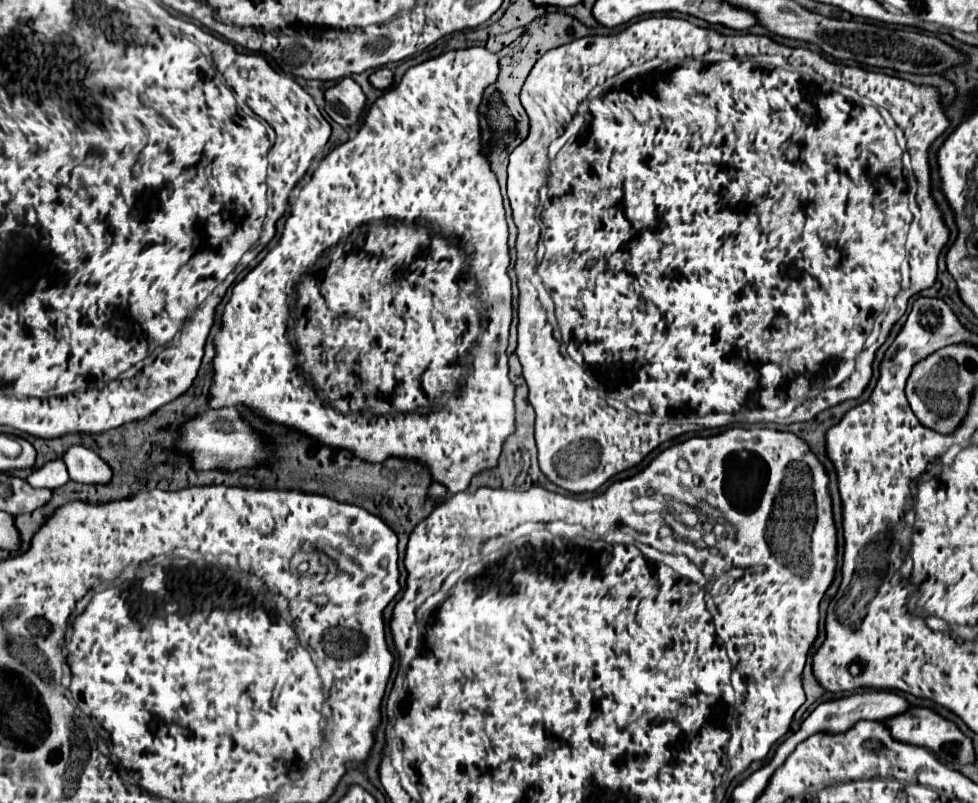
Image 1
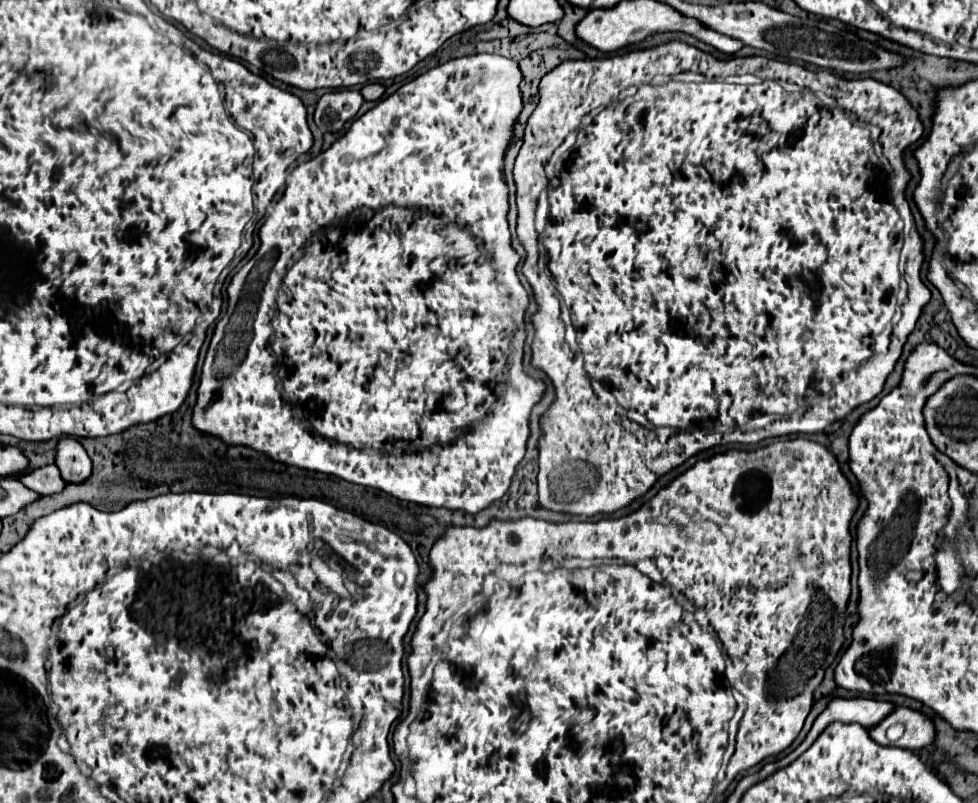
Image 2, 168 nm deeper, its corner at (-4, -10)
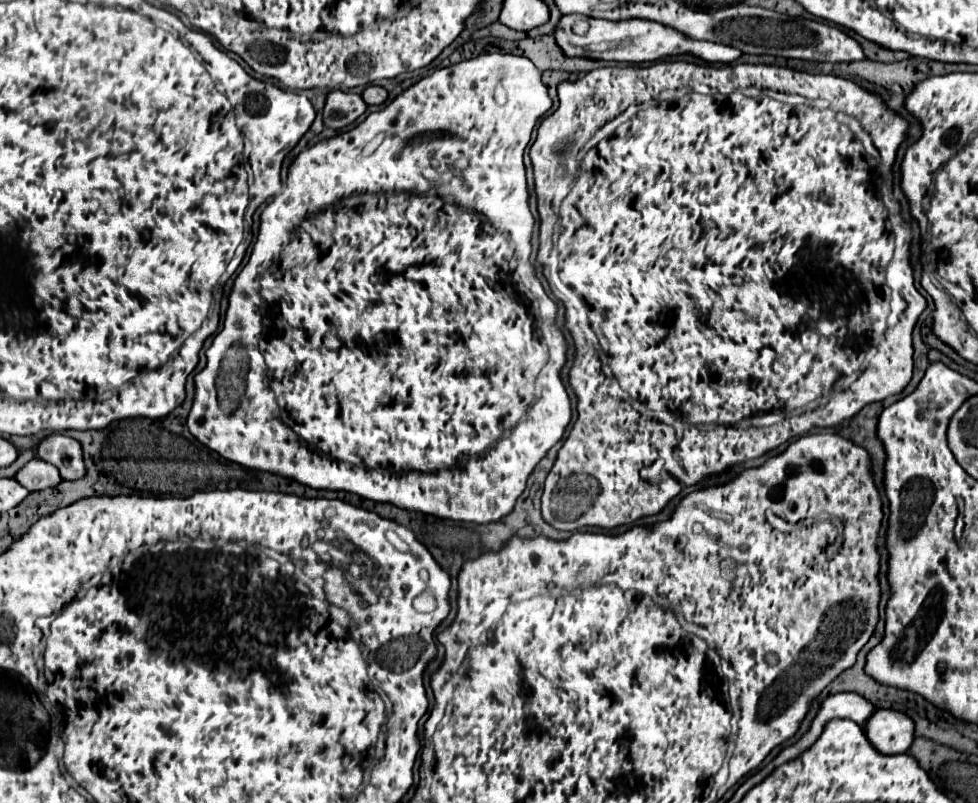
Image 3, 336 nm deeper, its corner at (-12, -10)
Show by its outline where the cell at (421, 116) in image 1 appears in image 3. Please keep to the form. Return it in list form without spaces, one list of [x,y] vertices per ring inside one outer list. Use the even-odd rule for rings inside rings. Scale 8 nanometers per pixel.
[[[497,52],[497,54],[481,54],[481,56],[477,56],[477,58],[471,58],[471,60],[463,60],[463,62],[459,62],[459,64],[453,64],[453,66],[447,66],[447,68],[441,68],[441,70],[437,70],[437,72],[433,72],[431,76],[427,76],[427,78],[423,78],[423,80],[419,80],[417,84],[413,84],[411,88],[407,88],[405,92],[401,92],[389,106],[385,106],[383,110],[377,110],[377,112],[371,112],[361,124],[357,124],[353,130],[349,130],[349,132],[341,132],[341,134],[337,134],[337,136],[333,136],[333,138],[327,138],[327,140],[321,140],[321,142],[317,142],[315,146],[311,146],[311,148],[305,148],[295,160],[293,160],[293,164],[291,164],[291,168],[289,168],[289,176],[287,176],[287,184],[285,184],[285,190],[263,210],[263,214],[261,214],[261,228],[259,228],[259,234],[257,234],[257,242],[255,242],[255,246],[253,246],[253,252],[251,252],[251,258],[249,258],[249,262],[247,262],[247,266],[239,272],[239,276],[235,278],[235,282],[233,282],[233,288],[231,288],[231,294],[229,294],[229,308],[227,308],[227,312],[225,312],[225,322],[223,322],[223,330],[213,338],[213,344],[211,344],[211,348],[205,352],[207,354],[207,366],[199,372],[199,374],[195,374],[195,400],[193,400],[193,406],[191,406],[191,412],[189,412],[189,416],[187,416],[187,428],[189,428],[189,432],[203,444],[203,446],[207,446],[209,450],[213,450],[213,452],[217,452],[221,458],[225,458],[225,460],[229,460],[229,462],[235,462],[235,464],[239,464],[239,466],[243,466],[243,468],[249,468],[249,470],[257,470],[257,472],[269,472],[269,474],[279,474],[279,476],[283,476],[283,478],[289,478],[289,480],[295,480],[295,482],[299,482],[299,484],[305,484],[305,486],[309,486],[309,488],[315,488],[315,490],[335,490],[335,492],[339,492],[339,490],[343,490],[343,492],[351,492],[351,494],[357,494],[357,496],[361,496],[361,498],[367,498],[367,500],[373,500],[373,502],[389,502],[389,504],[393,504],[393,506],[397,506],[397,508],[403,508],[403,510],[409,510],[409,512],[421,512],[421,514],[427,514],[427,516],[435,516],[435,518],[443,518],[443,520],[455,520],[455,522],[475,522],[475,524],[489,524],[489,522],[499,522],[503,516],[507,516],[511,510],[513,510],[513,506],[515,506],[515,502],[517,502],[517,498],[523,494],[523,490],[525,490],[525,484],[527,484],[527,478],[529,478],[529,474],[533,472],[533,468],[539,464],[539,460],[563,438],[563,434],[565,434],[565,428],[569,426],[569,422],[571,422],[571,400],[569,400],[569,394],[567,394],[567,390],[565,390],[565,386],[563,386],[563,382],[561,382],[561,368],[563,368],[563,364],[565,364],[565,354],[567,354],[567,342],[565,342],[565,338],[563,338],[563,334],[561,334],[561,330],[555,326],[555,322],[557,322],[557,304],[545,294],[545,290],[543,290],[543,286],[541,286],[541,282],[539,282],[539,278],[537,278],[537,274],[535,274],[535,268],[533,268],[533,264],[529,262],[529,256],[531,256],[531,236],[533,236],[533,224],[535,224],[535,218],[533,218],[533,214],[531,214],[531,208],[529,208],[529,190],[527,190],[527,176],[525,176],[525,164],[523,164],[523,154],[525,154],[525,148],[527,148],[527,144],[529,144],[529,140],[531,140],[531,132],[533,132],[533,128],[535,128],[535,124],[537,124],[537,120],[545,114],[545,112],[549,112],[551,110],[551,106],[553,106],[553,100],[549,98],[549,92],[547,92],[547,88],[543,86],[543,82],[541,82],[541,70],[531,62],[531,60],[527,60],[525,56],[515,56],[515,54],[501,54],[501,52]],[[497,84],[501,84],[505,90],[507,90],[507,102],[503,104],[503,106],[499,106],[499,104],[495,104],[495,98],[493,98],[493,92],[495,92],[495,88],[497,88]],[[373,138],[383,138],[383,142],[373,150],[373,152],[367,152],[367,146],[371,144],[371,140]],[[449,144],[451,144],[451,148],[449,148]],[[435,158],[439,158],[439,164],[443,164],[449,172],[451,172],[451,176],[449,176],[449,180],[447,182],[435,182],[435,180],[427,180],[425,176],[423,176],[423,168],[427,168],[427,164],[431,164]],[[429,186],[429,188],[427,188]],[[437,188],[439,190],[437,190]],[[379,190],[417,190],[417,192],[379,192]],[[365,192],[371,192],[371,194],[365,194]],[[373,192],[379,192],[379,194],[373,194]],[[421,192],[421,194],[419,194]],[[353,194],[353,196],[351,196]],[[347,196],[351,196],[351,198],[347,198]],[[343,198],[343,200],[341,200]],[[449,198],[453,198],[453,200],[449,200]],[[335,200],[341,200],[341,202],[335,202]],[[333,202],[333,204],[331,204]],[[459,202],[459,204],[457,204]],[[325,204],[325,206],[323,206]],[[331,204],[331,206],[329,206]],[[319,206],[323,206],[323,208],[319,208]],[[319,208],[319,210],[317,210]],[[463,208],[467,208],[469,210],[469,214],[467,214],[467,210],[463,210]],[[311,212],[315,212],[315,214],[311,214]],[[309,214],[309,216],[307,216]],[[307,216],[307,218],[305,218]],[[301,222],[301,224],[299,224]],[[295,226],[297,226],[297,230],[295,230]],[[455,226],[457,226],[457,230],[455,230]],[[293,234],[293,236],[291,236]],[[287,238],[291,238],[289,242],[287,242]],[[503,240],[507,240],[507,246],[499,246],[499,242],[503,242]],[[287,244],[287,246],[285,246]],[[283,248],[283,250],[281,250]],[[281,250],[281,252],[279,252]],[[273,258],[279,258],[277,262],[273,260]],[[271,262],[275,262],[275,266],[271,268],[271,270],[267,270],[267,266],[271,266]],[[283,264],[283,266],[281,266]],[[263,270],[267,270],[267,272],[263,272]],[[259,274],[261,274],[261,278],[259,278]],[[283,274],[287,274],[287,278],[283,278]],[[301,276],[301,278],[299,278]],[[259,280],[259,282],[257,282]],[[259,290],[259,292],[257,292]],[[259,294],[261,294],[261,298],[259,298]],[[263,302],[265,302],[265,308],[263,308]],[[261,308],[263,308],[263,312],[261,312]],[[263,324],[265,324],[265,342],[267,342],[267,346],[265,346],[265,350],[267,350],[267,366],[263,366],[263,354],[259,352],[259,348],[255,346],[255,342],[259,342],[259,334],[263,334]],[[551,360],[551,362],[549,362]],[[547,364],[547,370],[543,370],[543,366]],[[543,370],[543,374],[539,374]],[[537,376],[539,376],[539,398],[537,398],[537,394],[535,394],[535,380],[537,380]],[[267,378],[269,378],[269,386],[271,386],[271,390],[273,390],[273,394],[271,394],[271,390],[269,390],[269,386],[267,386]],[[215,394],[217,394],[217,404],[219,406],[215,406]],[[275,400],[277,400],[277,406],[279,406],[279,412],[281,412],[281,420],[311,448],[311,450],[307,450],[307,446],[303,446],[303,442],[299,442],[299,438],[295,438],[295,434],[291,434],[291,430],[287,430],[287,426],[283,426],[283,422],[279,422],[279,414],[275,414]],[[535,404],[535,406],[533,406]],[[315,452],[319,452],[319,454],[315,454]]]

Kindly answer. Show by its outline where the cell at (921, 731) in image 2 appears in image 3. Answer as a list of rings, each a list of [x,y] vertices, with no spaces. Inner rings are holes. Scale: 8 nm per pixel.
[[[875,710],[863,732],[879,754],[905,754],[913,742],[913,720],[897,710]]]

